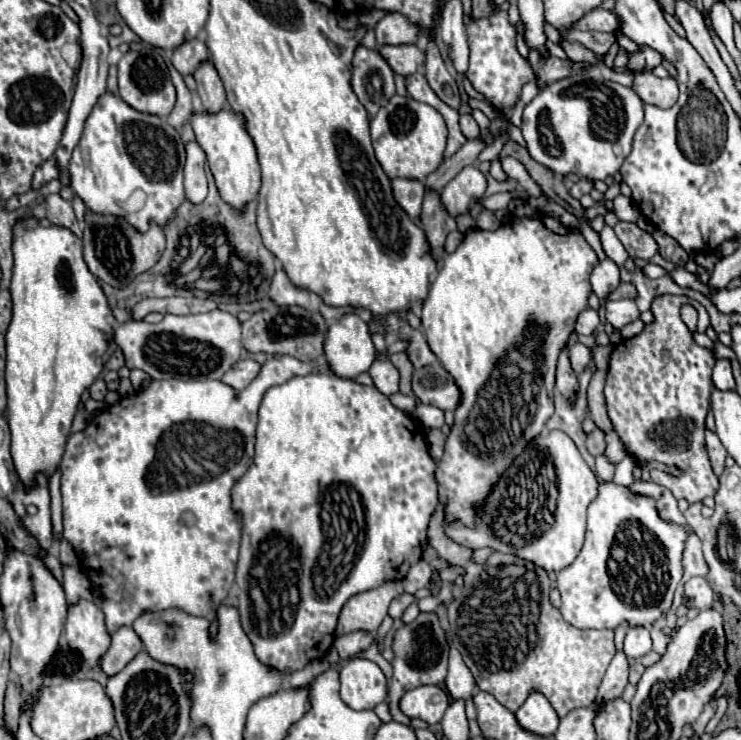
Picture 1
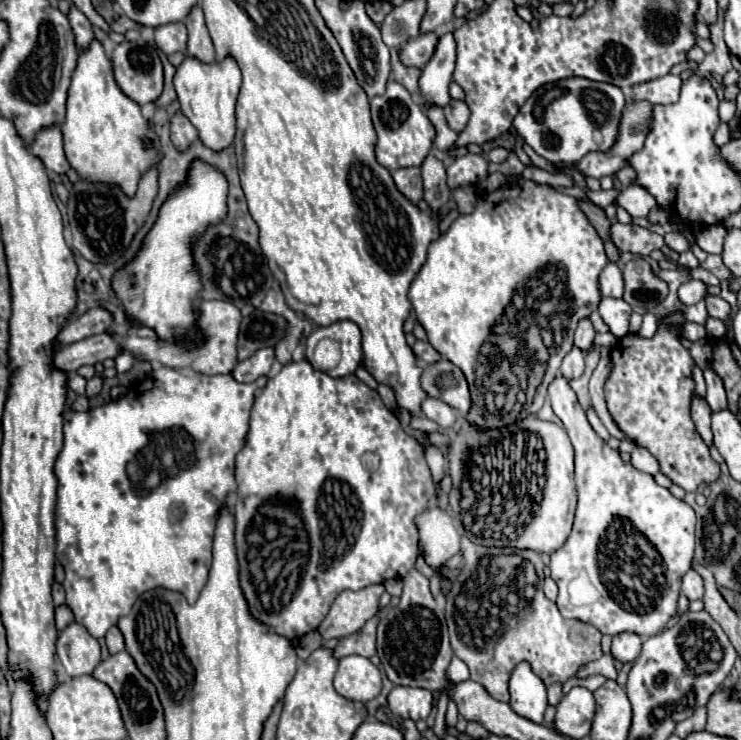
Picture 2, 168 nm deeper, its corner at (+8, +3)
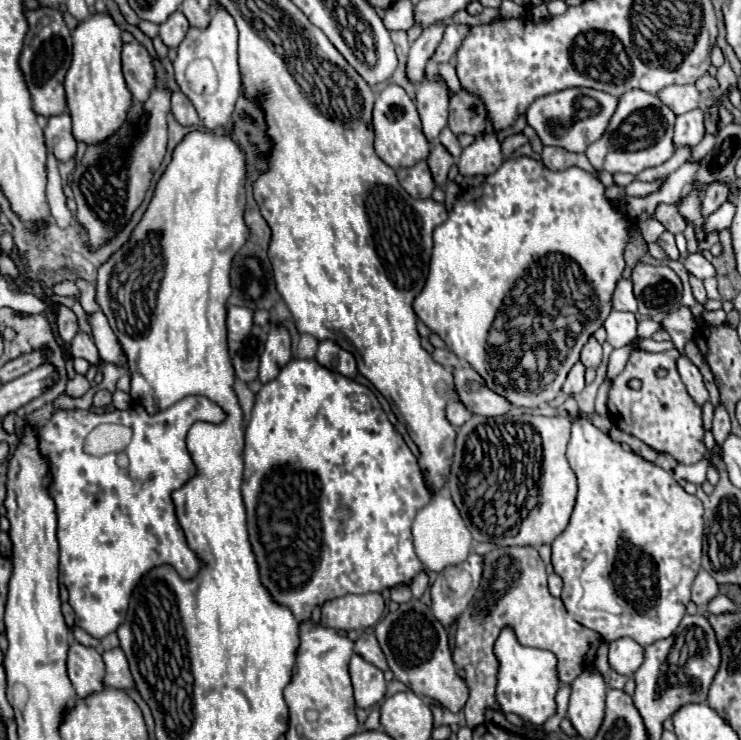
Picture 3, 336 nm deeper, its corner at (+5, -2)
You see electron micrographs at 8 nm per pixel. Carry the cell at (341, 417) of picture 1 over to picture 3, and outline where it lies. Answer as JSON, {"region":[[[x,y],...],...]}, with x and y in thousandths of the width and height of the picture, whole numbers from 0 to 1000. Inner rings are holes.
{"region":[[[391,486],[378,505],[356,519],[345,532],[345,546],[340,554],[340,568],[332,578],[332,600],[329,600],[329,651],[327,651],[327,670],[335,697],[335,727],[343,743],[351,786],[367,805],[367,811],[378,819],[386,819],[402,843],[418,838],[424,822],[437,819],[443,811],[467,805],[467,803],[497,803],[497,800],[516,800],[518,795],[532,795],[537,789],[553,789],[556,781],[570,770],[570,759],[564,757],[559,738],[556,738],[556,703],[561,692],[583,676],[583,665],[578,665],[578,654],[572,654],[572,643],[564,627],[564,619],[556,614],[545,592],[532,581],[521,557],[516,554],[513,543],[494,522],[464,511],[453,503],[443,503],[426,486]]]}

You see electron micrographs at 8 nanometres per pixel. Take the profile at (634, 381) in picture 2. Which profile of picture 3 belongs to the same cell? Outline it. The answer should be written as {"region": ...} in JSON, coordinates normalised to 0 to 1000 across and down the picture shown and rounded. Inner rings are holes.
{"region":[[[853,473],[842,503],[826,514],[826,524],[821,530],[821,557],[823,568],[837,581],[866,595],[885,611],[910,616],[915,627],[939,627],[953,616],[947,557],[928,535],[926,522],[920,519],[918,505],[912,503],[912,481],[918,481],[915,473],[885,476],[885,478],[869,473]],[[891,497],[901,503],[896,511],[885,505],[885,500]],[[856,511],[866,516],[861,527],[848,522],[848,516]]]}

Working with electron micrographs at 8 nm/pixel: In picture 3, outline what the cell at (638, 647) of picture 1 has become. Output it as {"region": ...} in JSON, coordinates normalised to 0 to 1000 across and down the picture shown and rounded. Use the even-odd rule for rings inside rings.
{"region":[[[853,862],[823,868],[823,900],[842,914],[856,914],[869,892],[869,876]]]}

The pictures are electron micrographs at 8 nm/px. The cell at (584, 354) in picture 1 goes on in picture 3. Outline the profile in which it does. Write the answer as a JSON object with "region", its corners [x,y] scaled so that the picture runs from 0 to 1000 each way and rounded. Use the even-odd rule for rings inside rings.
{"region":[[[777,489],[772,495],[772,500],[767,503],[767,511],[764,511],[761,522],[758,522],[758,527],[764,532],[780,532],[780,530],[785,530],[785,524],[788,524],[788,500],[791,497],[788,497],[785,489]]]}

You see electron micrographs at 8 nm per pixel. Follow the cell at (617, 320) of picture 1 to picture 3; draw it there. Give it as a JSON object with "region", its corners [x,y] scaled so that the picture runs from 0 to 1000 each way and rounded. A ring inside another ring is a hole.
{"region":[[[826,419],[815,435],[815,443],[821,449],[821,462],[826,465],[826,470],[837,470],[858,457],[858,430],[853,422]]]}

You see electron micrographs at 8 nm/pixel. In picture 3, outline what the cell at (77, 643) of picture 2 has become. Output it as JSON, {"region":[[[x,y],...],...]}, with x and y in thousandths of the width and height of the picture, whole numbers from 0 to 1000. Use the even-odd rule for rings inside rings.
{"region":[[[97,868],[92,876],[89,897],[92,897],[92,916],[105,943],[113,943],[124,935],[135,935],[140,930],[138,924],[140,892],[130,876]]]}

